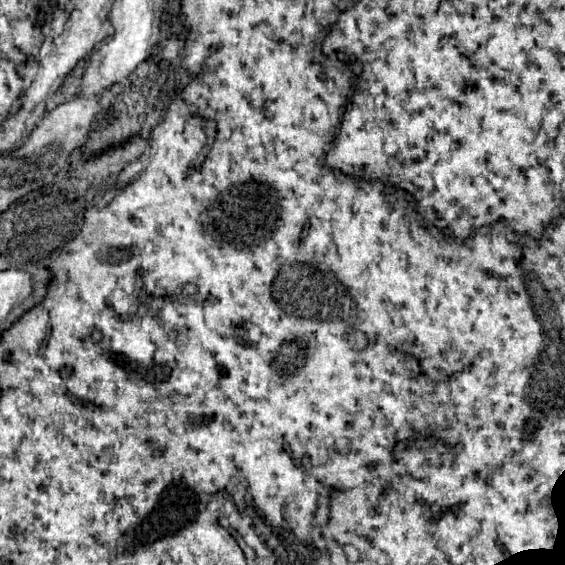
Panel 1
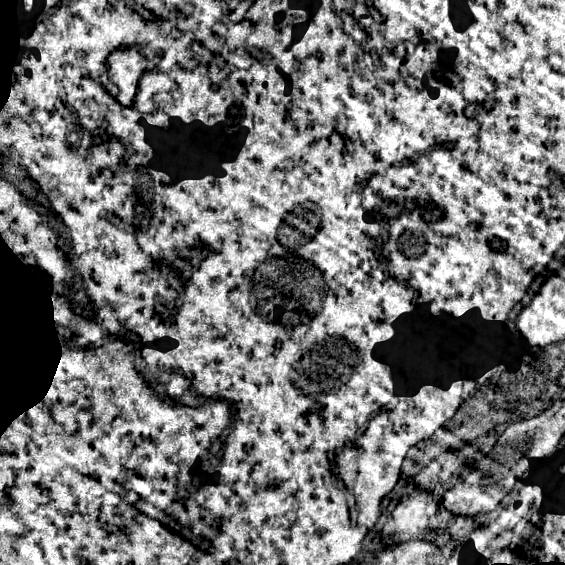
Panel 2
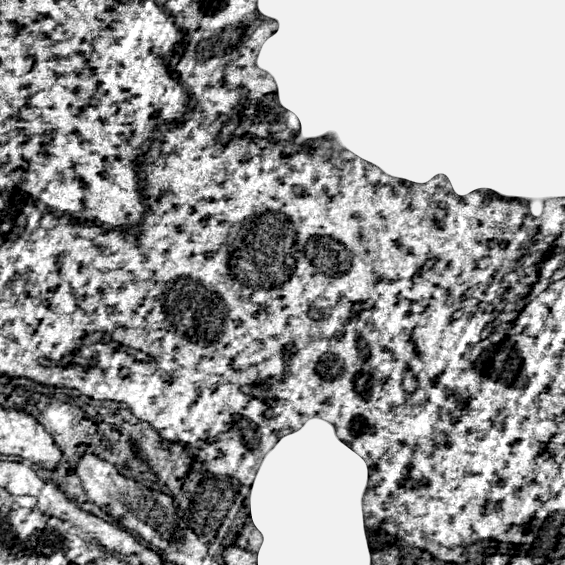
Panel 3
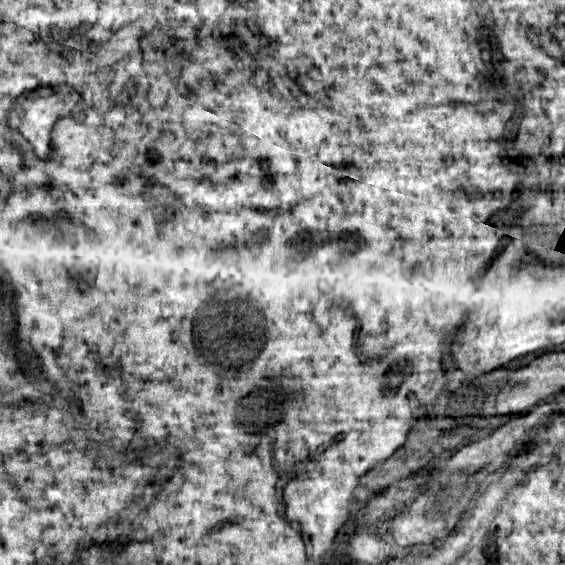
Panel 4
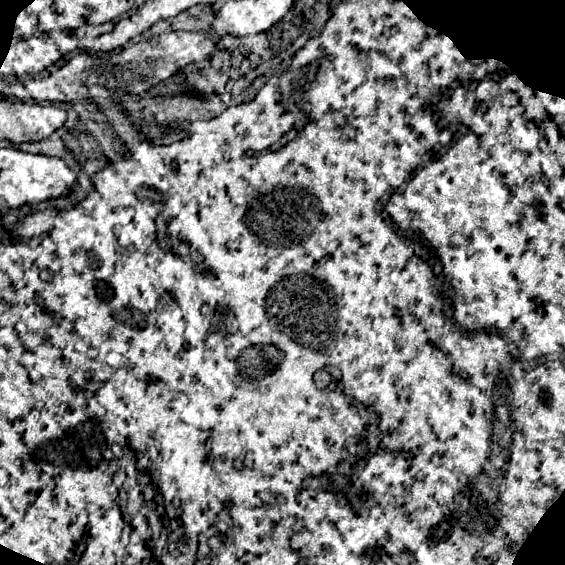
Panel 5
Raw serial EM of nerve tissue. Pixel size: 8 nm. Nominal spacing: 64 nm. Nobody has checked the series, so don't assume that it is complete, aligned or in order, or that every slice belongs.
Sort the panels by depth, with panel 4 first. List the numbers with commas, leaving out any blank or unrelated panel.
4, 2, 3, 5, 1

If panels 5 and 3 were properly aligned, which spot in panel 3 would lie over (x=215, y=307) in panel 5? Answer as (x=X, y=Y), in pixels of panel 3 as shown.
(x=313, y=327)

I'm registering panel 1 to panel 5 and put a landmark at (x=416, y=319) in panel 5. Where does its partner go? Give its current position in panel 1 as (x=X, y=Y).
(x=416, y=243)

